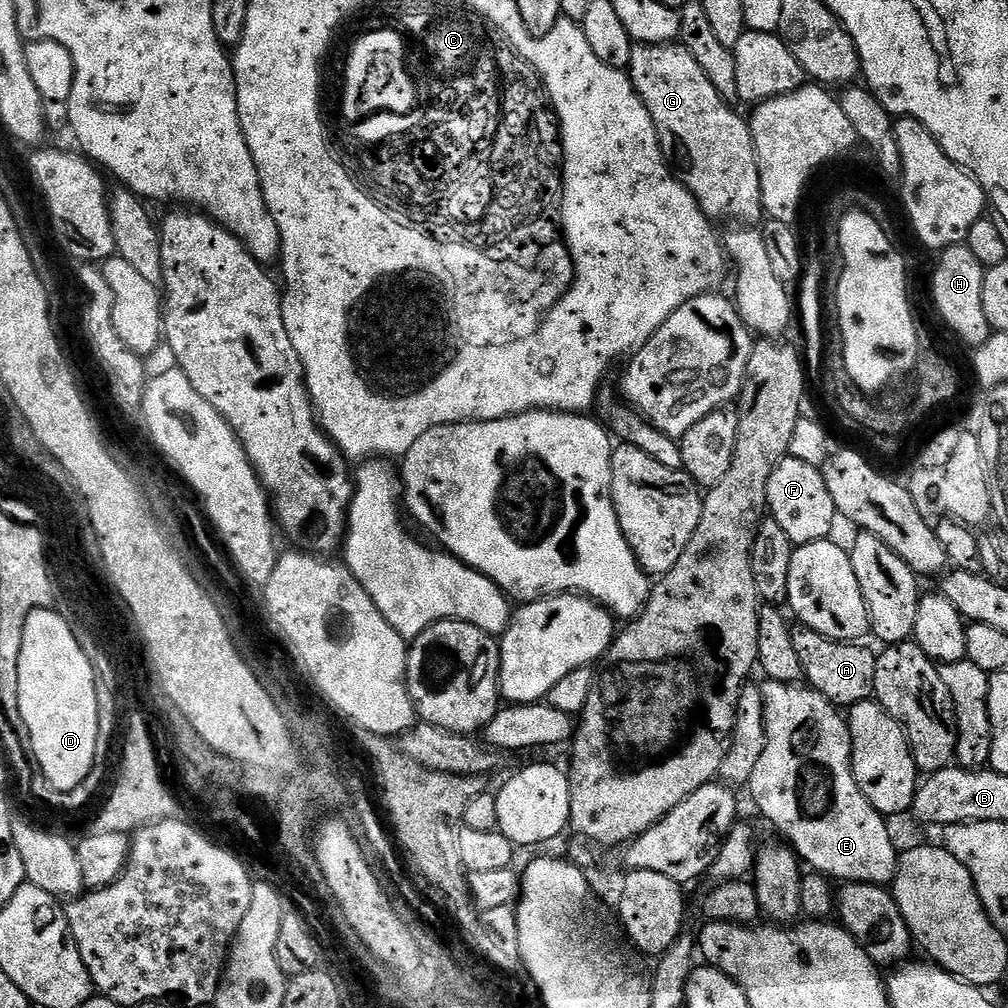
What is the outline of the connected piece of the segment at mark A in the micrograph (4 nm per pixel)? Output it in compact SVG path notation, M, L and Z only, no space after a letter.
M803 626L793 627L792 637L794 650L802 661L804 680L815 692L821 692L828 701L837 706L861 704L873 695L877 657L875 651L863 648L865 645L860 642L831 640Z

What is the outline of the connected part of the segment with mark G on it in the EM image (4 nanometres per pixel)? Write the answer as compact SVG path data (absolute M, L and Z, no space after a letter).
M679 42L636 44L630 54L626 71L654 122L656 137L668 167L684 183L686 190L694 194L694 198L700 203L700 208L708 219L713 222L736 220L732 222L743 222L748 226L755 225L765 215L765 210L762 204L760 171L749 121L744 116L740 117L732 109L735 107L720 97L718 90L714 90L710 78L702 74L702 66L694 62L694 54L690 54Z

